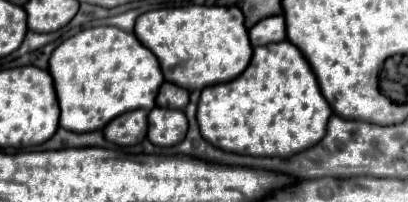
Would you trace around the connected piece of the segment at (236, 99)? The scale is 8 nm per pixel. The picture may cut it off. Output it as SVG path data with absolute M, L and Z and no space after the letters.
M282 41L282 43L270 43L266 47L256 47L254 49L254 55L252 55L252 61L250 65L246 67L246 71L236 77L234 81L228 81L228 83L220 83L220 85L212 85L212 87L206 87L200 95L200 103L198 103L198 125L200 125L200 131L202 131L202 137L212 143L214 147L222 149L222 151L232 151L232 153L238 153L238 155L254 155L254 157L290 157L292 153L300 153L308 147L312 147L314 143L318 143L322 139L322 135L326 133L326 123L332 115L332 109L330 105L326 103L326 99L322 97L320 93L320 87L318 87L318 81L308 65L308 61L304 59L304 55L298 51L298 47L294 47L292 43L288 41Z

